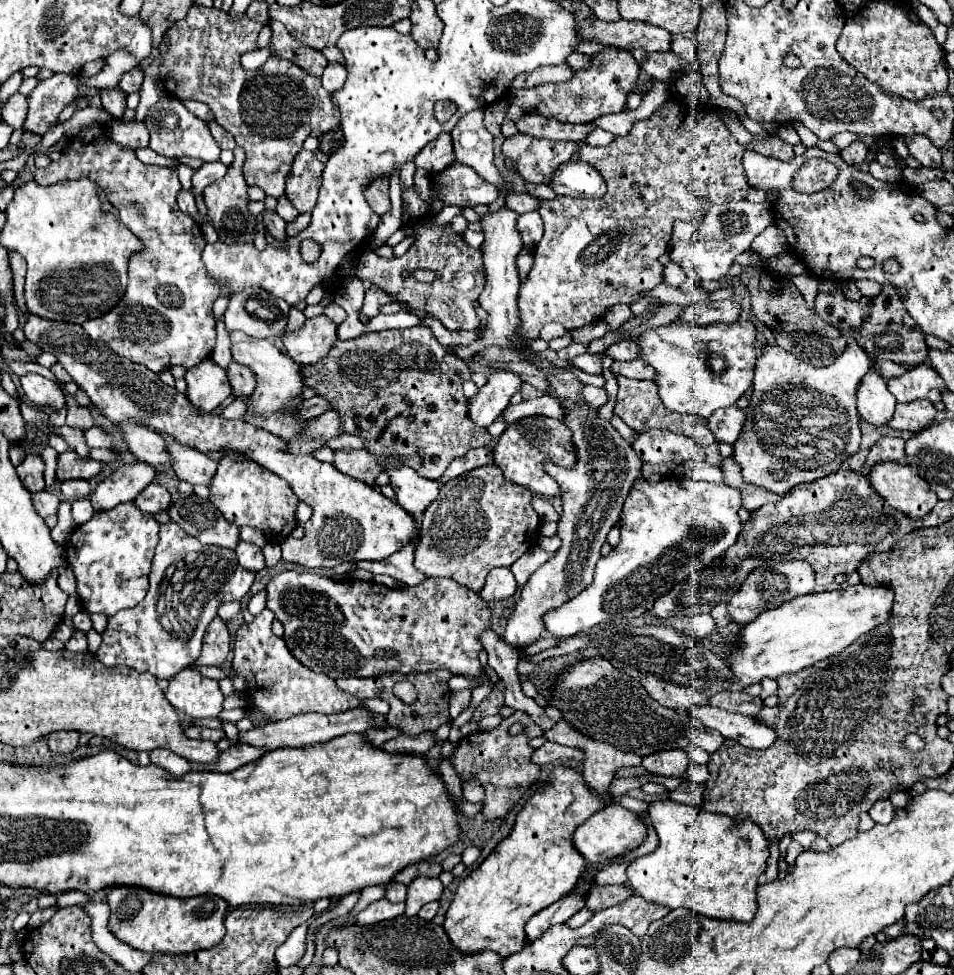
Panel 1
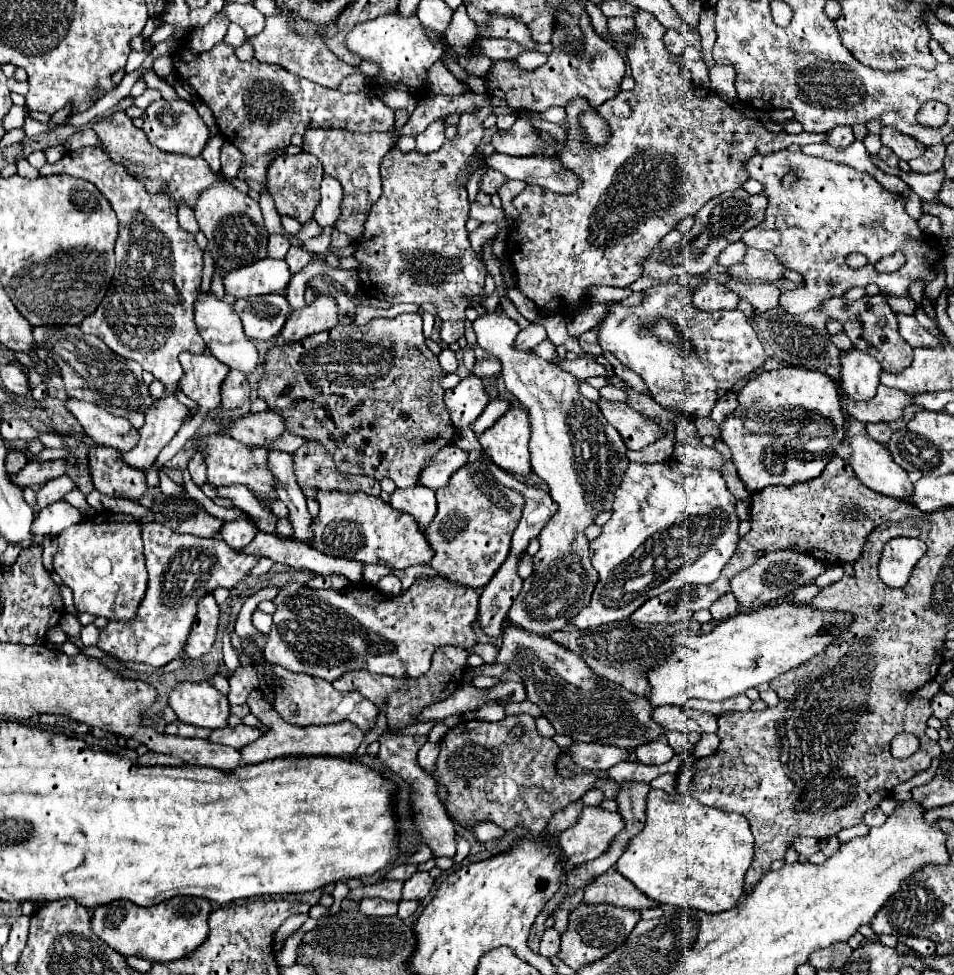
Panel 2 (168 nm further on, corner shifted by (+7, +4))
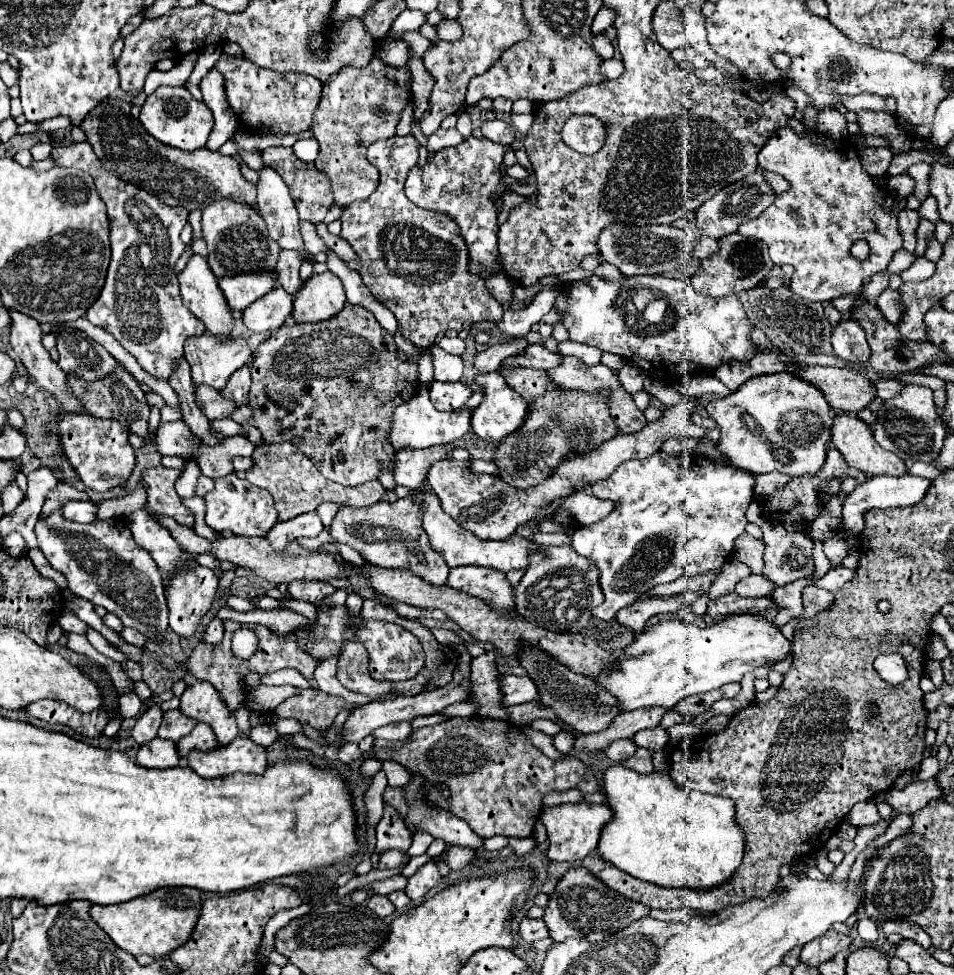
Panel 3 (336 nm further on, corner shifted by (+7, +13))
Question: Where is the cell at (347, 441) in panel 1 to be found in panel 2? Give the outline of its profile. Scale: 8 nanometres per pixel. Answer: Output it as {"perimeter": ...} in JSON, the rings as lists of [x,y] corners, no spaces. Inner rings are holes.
{"perimeter":[[[285,433],[281,439],[277,439],[273,445],[269,445],[267,449],[271,451],[271,449],[279,449],[279,451],[289,451],[289,453],[293,453],[293,451],[297,451],[297,447],[301,447],[303,443],[307,443],[309,439],[301,439],[301,435],[293,435],[293,433]]]}

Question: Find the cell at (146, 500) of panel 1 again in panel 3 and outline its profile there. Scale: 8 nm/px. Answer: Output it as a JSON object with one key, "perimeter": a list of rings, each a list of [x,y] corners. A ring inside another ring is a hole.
{"perimeter":[[[59,410],[59,442],[63,454],[69,460],[71,468],[77,472],[79,480],[95,492],[105,492],[115,486],[121,486],[133,472],[135,452],[129,444],[129,430],[113,420],[89,418],[89,414],[69,414]]]}

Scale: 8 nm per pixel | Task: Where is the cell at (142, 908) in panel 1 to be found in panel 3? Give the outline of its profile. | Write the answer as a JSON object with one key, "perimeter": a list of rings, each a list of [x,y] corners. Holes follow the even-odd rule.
{"perimeter":[[[159,888],[147,896],[121,904],[93,904],[89,908],[89,914],[125,952],[133,956],[149,954],[153,958],[161,958],[189,940],[189,934],[193,932],[195,922],[201,914],[201,896],[195,888]]]}

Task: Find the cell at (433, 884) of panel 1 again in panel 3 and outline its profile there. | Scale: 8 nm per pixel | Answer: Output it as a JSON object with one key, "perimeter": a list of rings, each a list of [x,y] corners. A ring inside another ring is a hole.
{"perimeter":[[[427,862],[423,868],[419,868],[407,882],[407,888],[405,888],[405,894],[415,902],[415,900],[421,900],[431,888],[437,886],[437,882],[441,880],[441,874],[435,866],[435,862]]]}

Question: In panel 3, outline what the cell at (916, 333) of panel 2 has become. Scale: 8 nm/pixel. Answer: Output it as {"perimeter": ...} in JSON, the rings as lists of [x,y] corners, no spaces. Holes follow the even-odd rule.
{"perimeter":[[[885,288],[877,298],[875,298],[875,306],[881,310],[881,314],[885,316],[887,322],[897,324],[901,318],[901,300],[899,300],[899,292]]]}

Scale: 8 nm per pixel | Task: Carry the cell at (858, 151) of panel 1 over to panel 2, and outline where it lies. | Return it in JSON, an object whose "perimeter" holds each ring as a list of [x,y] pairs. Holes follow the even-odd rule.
{"perimeter":[[[835,127],[833,131],[827,133],[827,143],[835,149],[845,149],[855,141],[853,129],[851,127]]]}

